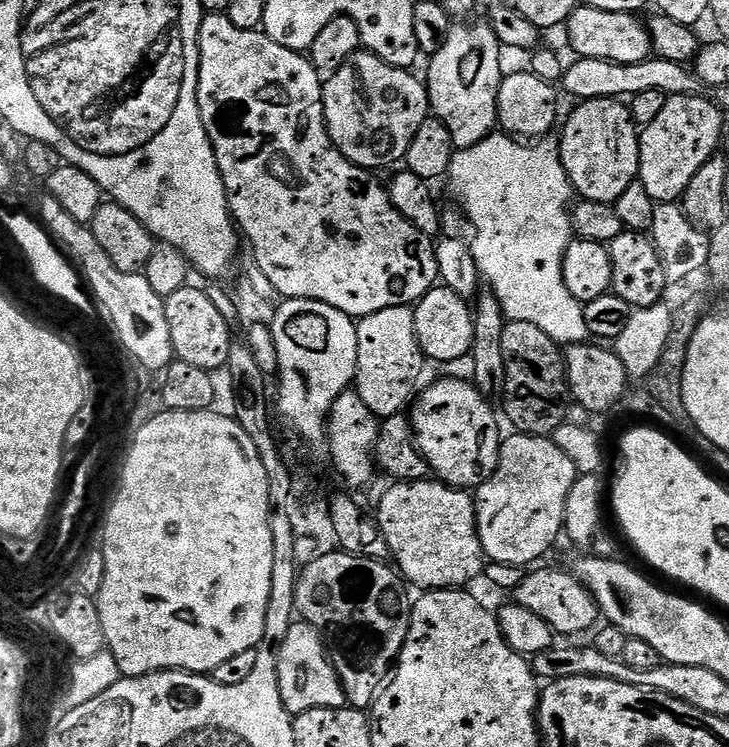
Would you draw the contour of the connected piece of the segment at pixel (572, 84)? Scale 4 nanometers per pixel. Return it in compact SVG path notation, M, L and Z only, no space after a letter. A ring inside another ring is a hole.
M598 58L573 59L573 64L567 65L562 81L562 87L577 101L586 100L620 100L631 98L638 94L646 94L646 90L658 90L662 95L669 96L699 96L705 91L704 83L696 77L695 71L685 65L659 58L649 58L633 64L606 62Z

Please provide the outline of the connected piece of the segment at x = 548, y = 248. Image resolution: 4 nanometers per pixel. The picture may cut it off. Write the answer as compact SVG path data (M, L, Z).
M508 134L488 135L469 149L453 151L446 183L456 204L472 223L476 235L473 254L477 270L492 295L498 298L505 321L530 322L538 326L538 330L550 334L553 342L561 346L585 343L589 334L584 305L566 290L566 278L562 278L562 262L574 239L570 211L574 189L562 166L559 143L552 138L521 142Z

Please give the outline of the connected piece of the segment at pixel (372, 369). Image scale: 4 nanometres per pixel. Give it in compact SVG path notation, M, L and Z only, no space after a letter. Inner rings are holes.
M403 304L390 306L390 310L378 310L378 314L362 316L355 321L358 366L354 389L381 421L401 415L417 395L415 379L421 372L426 357L418 346L414 330L415 313L415 307Z

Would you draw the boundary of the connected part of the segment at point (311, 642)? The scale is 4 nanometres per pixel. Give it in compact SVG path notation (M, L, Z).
M294 622L278 654L278 686L287 712L299 714L315 708L345 707L344 683L330 659L326 641L313 624Z

